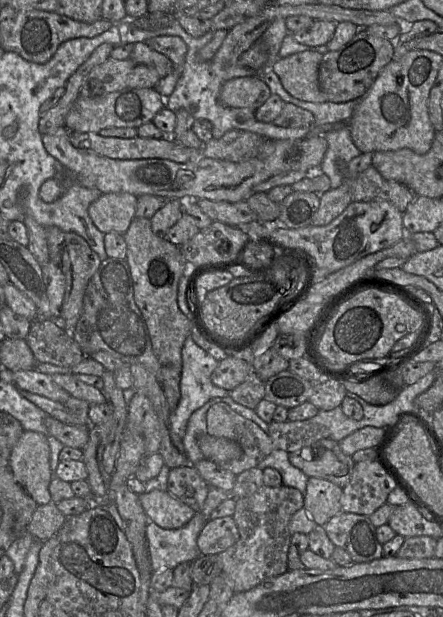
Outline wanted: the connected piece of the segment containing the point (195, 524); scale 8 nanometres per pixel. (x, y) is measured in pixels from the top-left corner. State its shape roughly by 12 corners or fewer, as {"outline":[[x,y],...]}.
{"outline":[[201,512],[183,527],[152,521],[146,539],[153,573],[192,563],[207,522]]}

